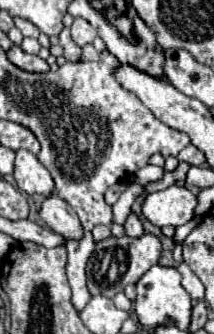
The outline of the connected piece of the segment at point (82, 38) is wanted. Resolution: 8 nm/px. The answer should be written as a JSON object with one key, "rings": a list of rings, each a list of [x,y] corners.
{"rings":[[[75,18],[73,26],[71,26],[71,36],[73,36],[75,44],[85,46],[97,38],[97,30],[85,18]]]}

